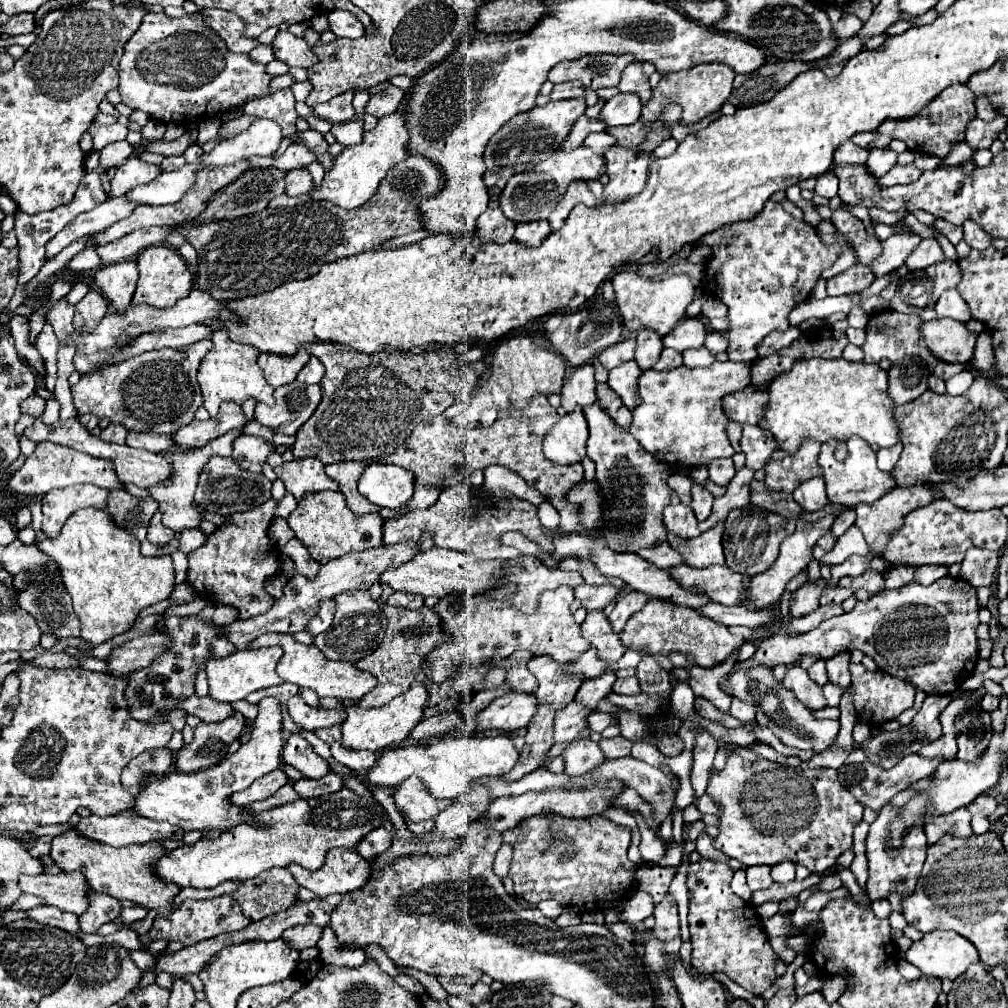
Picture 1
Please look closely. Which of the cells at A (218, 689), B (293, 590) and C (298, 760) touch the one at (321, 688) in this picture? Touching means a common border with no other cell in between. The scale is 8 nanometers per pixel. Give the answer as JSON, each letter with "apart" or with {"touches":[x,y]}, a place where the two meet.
{"A":{"touches":[278,662]},"B":{"touches":[267,633]},"C":"apart"}

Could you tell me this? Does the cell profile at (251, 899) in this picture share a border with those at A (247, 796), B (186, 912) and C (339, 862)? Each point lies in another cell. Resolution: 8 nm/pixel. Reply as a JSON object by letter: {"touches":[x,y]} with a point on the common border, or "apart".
{"A":"apart","B":{"touches":[241,908]},"C":{"touches":[292,876]}}

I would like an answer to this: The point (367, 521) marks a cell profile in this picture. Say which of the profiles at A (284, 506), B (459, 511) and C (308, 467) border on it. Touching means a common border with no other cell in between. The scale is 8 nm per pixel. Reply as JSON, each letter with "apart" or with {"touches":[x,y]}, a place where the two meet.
{"A":{"touches":[292,510]},"B":{"touches":[381,532]},"C":{"touches":[318,491]}}

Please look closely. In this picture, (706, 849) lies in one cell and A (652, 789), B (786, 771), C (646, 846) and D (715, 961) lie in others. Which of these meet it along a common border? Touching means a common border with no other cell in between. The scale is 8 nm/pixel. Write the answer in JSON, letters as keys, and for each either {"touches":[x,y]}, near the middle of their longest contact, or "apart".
{"A":"apart","B":{"touches":[726,854]},"C":"apart","D":{"touches":[718,861]}}

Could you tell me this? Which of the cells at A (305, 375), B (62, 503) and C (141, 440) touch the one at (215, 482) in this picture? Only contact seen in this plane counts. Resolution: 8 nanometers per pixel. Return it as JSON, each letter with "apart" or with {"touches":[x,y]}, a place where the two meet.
{"A":"apart","B":"apart","C":"apart"}

